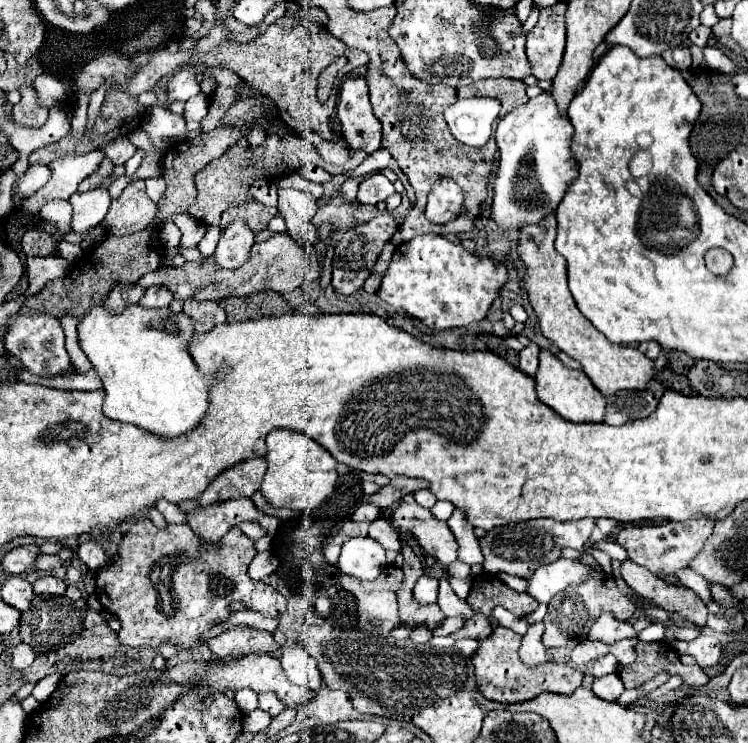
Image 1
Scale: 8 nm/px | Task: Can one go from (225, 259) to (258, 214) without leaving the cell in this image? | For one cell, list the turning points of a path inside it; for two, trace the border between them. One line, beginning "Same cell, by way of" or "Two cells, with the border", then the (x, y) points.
Two cells, with the border (221, 231), (225, 231), (226, 227), (228, 227), (228, 225), (231, 225), (234, 221), (242, 220), (250, 229), (252, 229), (252, 231), (255, 234)

